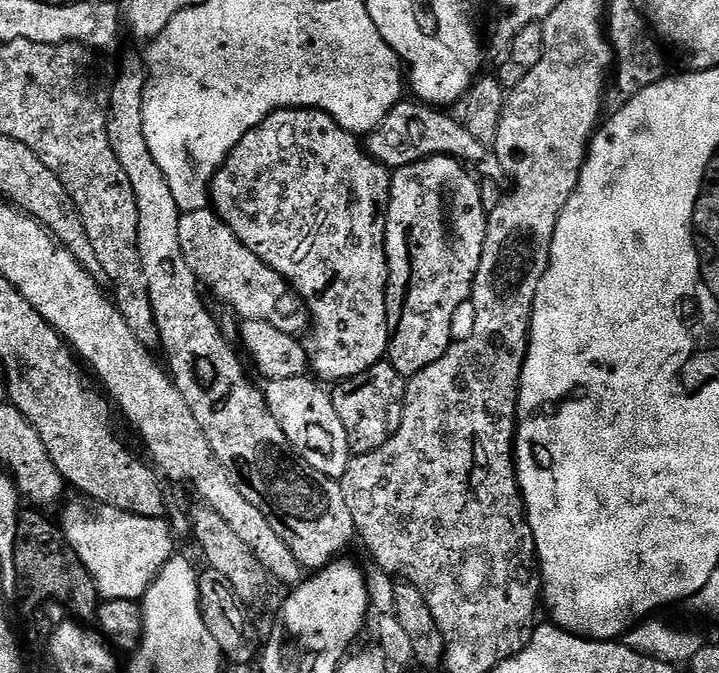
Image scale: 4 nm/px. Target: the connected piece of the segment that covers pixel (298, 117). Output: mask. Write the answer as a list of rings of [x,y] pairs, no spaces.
[[[280,108],[272,112],[262,123],[254,126],[238,146],[228,155],[228,161],[216,172],[210,189],[210,200],[216,213],[227,222],[238,234],[238,238],[248,248],[258,254],[278,274],[288,279],[289,284],[300,293],[310,313],[310,364],[315,375],[321,381],[332,380],[339,382],[348,380],[354,374],[362,374],[370,366],[381,363],[388,350],[388,259],[384,249],[384,235],[386,234],[386,218],[388,217],[388,203],[390,202],[390,186],[392,172],[377,157],[367,151],[361,137],[355,132],[348,132],[328,112],[321,112],[319,108]]]

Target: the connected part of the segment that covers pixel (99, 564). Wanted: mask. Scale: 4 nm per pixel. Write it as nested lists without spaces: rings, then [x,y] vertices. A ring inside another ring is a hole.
[[[84,504],[63,505],[62,527],[70,546],[82,558],[86,570],[96,580],[96,589],[104,600],[135,600],[156,580],[161,566],[172,559],[174,533],[169,521],[155,516],[140,516],[124,512],[121,508],[89,506]]]

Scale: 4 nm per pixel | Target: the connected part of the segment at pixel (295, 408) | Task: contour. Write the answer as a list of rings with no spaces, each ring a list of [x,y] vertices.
[[[303,375],[269,380],[263,394],[274,418],[278,418],[278,426],[282,426],[286,438],[290,438],[300,456],[306,458],[314,470],[339,478],[346,474],[350,459],[346,426],[342,426],[342,418],[338,418],[338,410],[334,410],[331,395],[323,392],[315,379],[308,379],[307,375]]]

